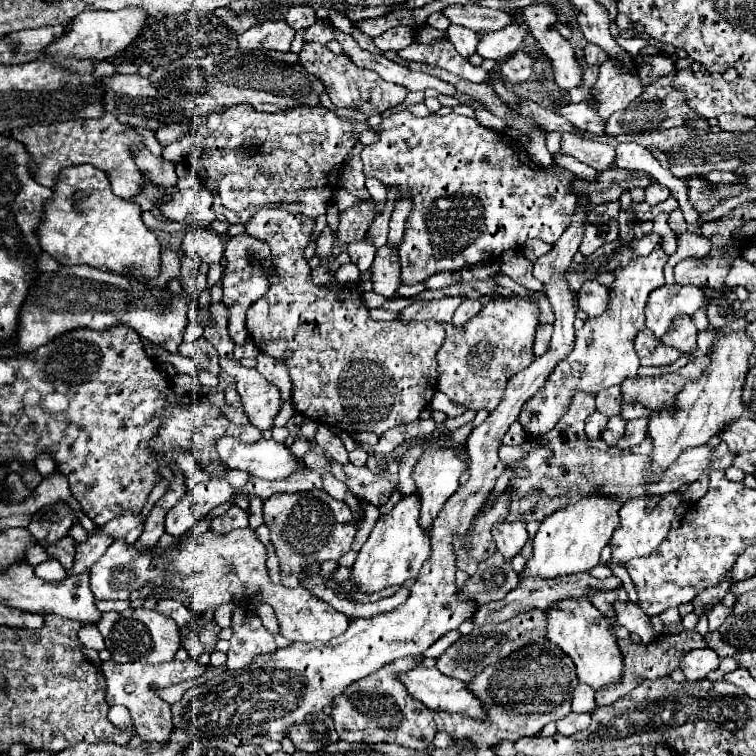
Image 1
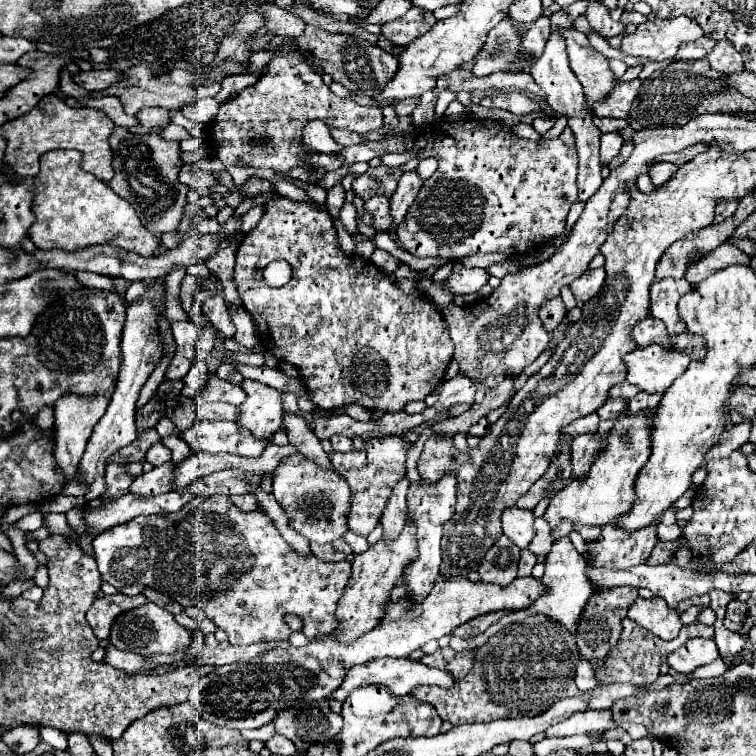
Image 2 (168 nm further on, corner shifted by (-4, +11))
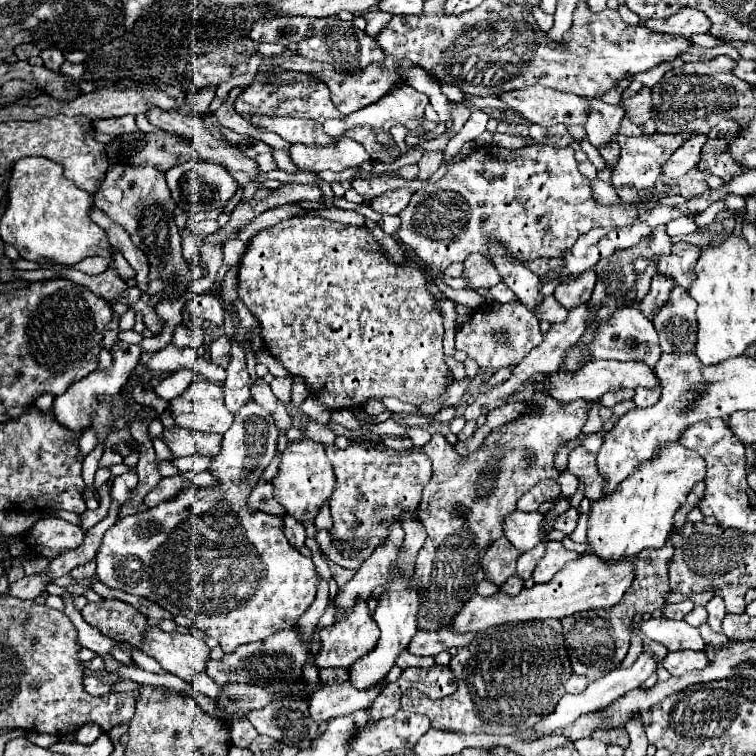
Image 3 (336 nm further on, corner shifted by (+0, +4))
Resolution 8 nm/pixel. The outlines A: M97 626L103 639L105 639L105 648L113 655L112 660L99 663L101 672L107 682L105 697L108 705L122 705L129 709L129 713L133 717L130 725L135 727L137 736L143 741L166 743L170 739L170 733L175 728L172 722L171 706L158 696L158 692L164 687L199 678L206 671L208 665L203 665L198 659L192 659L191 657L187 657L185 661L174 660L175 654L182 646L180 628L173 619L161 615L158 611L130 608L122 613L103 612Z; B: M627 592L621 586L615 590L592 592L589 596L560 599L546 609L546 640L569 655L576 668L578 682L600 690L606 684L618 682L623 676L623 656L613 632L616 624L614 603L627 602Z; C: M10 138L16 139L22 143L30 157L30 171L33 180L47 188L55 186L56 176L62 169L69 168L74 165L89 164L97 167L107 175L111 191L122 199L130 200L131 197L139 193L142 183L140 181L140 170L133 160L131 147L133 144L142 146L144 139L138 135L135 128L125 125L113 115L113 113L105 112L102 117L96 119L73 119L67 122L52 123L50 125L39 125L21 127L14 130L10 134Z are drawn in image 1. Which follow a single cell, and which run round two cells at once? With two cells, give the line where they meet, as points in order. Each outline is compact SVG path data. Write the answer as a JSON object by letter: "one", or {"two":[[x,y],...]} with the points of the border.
{"A":{"two":[[111,660],[119,662],[138,661],[149,664],[173,660]]},"B":{"two":[[589,596],[590,601],[613,624]]},"C":"one"}

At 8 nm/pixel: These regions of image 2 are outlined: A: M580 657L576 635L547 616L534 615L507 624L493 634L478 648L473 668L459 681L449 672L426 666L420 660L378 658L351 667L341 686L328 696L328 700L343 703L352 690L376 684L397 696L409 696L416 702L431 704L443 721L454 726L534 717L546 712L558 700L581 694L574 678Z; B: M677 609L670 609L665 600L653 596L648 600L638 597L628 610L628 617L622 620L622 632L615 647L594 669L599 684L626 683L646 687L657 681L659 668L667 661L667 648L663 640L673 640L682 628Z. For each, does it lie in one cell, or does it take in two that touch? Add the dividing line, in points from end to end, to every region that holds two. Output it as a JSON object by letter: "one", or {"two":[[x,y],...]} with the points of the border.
{"A":{"two":[[457,681],[448,690],[438,686],[419,686],[411,693],[411,696]]},"B":{"two":[[627,617],[645,629],[662,640]]}}

